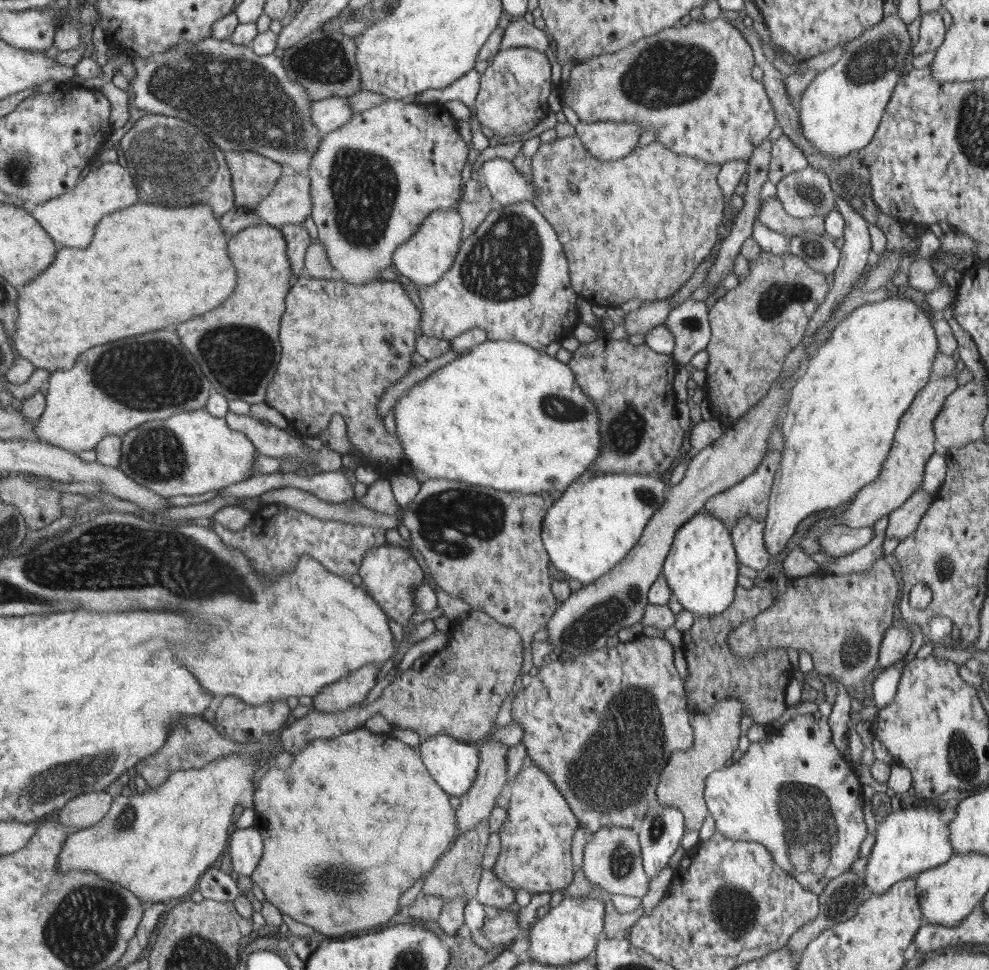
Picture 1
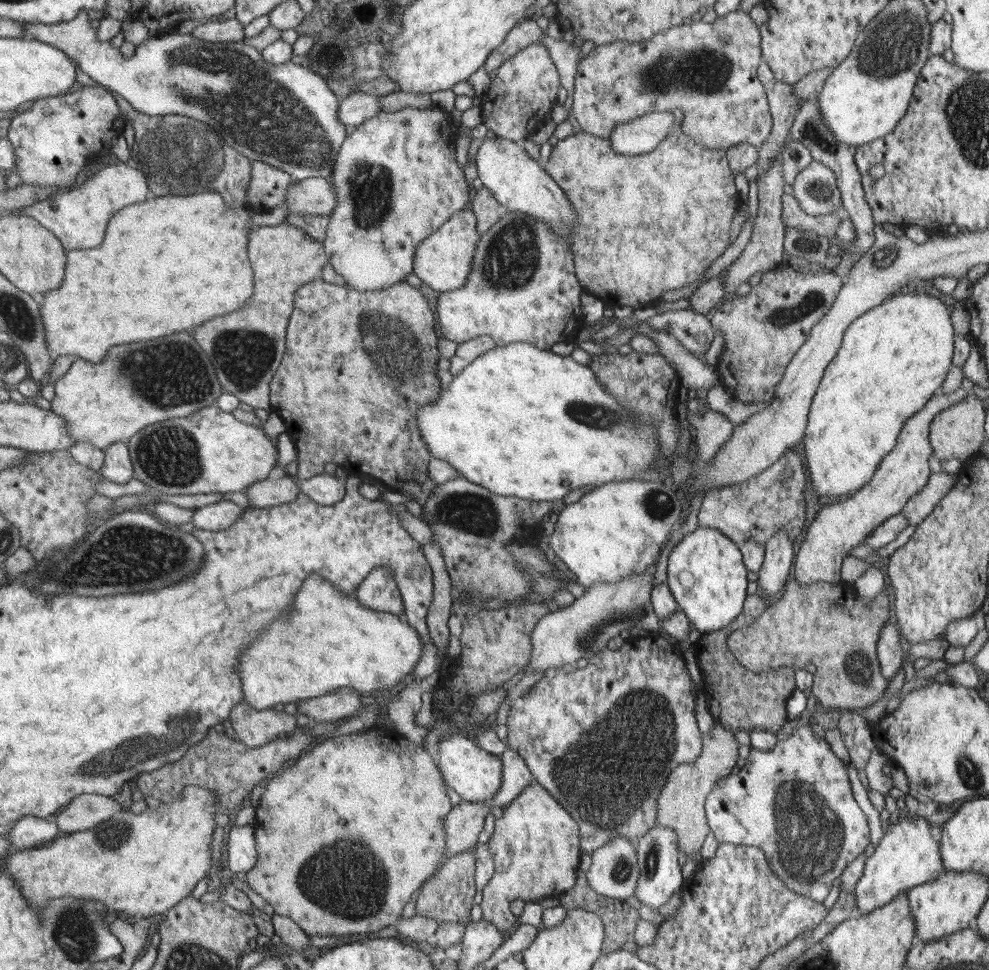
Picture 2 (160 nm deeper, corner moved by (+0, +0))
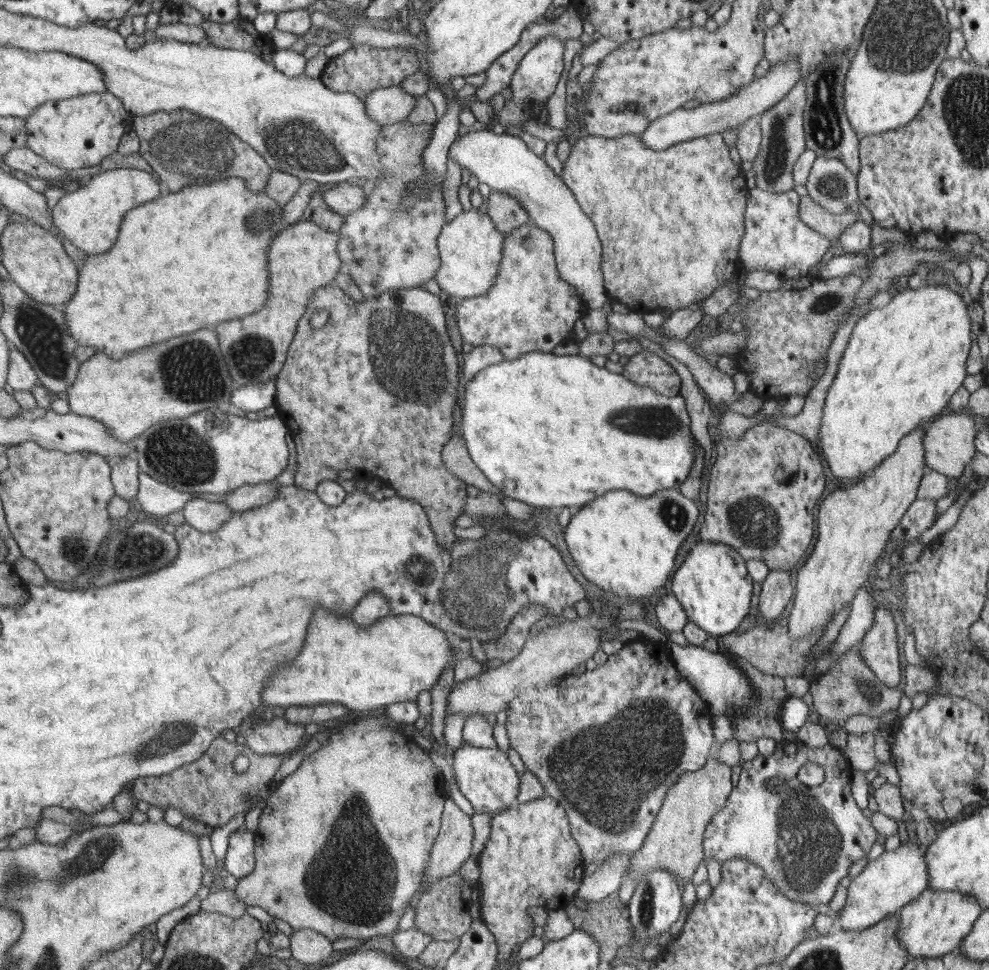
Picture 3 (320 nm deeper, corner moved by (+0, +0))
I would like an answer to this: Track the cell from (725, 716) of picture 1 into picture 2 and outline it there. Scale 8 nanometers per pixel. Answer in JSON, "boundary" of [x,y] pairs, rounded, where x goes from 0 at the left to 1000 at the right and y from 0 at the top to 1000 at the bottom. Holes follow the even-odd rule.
{"boundary":[[[737,751],[722,753],[720,757],[717,757],[717,755],[712,756],[708,779],[698,788],[692,786],[680,792],[663,824],[663,851],[674,852],[674,854],[678,854],[683,858],[685,875],[690,880],[694,880],[695,885],[700,886],[714,866],[718,857],[713,838],[715,821],[722,814],[724,807],[729,802],[734,802],[739,798],[740,792],[744,790],[744,784],[746,784],[747,779],[746,769],[746,764],[744,764],[741,754],[737,753]]]}

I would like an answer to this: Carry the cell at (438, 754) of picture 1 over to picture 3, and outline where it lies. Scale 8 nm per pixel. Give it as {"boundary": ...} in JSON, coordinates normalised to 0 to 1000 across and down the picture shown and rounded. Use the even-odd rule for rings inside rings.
{"boundary":[[[467,769],[461,772],[457,780],[465,816],[475,826],[479,837],[507,837],[521,831],[526,816],[526,801],[513,776],[505,771],[481,771]]]}

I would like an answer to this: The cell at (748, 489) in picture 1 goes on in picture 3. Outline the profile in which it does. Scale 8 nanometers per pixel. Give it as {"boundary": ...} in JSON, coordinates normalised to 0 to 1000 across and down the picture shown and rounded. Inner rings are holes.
{"boundary":[[[774,434],[754,442],[750,449],[745,453],[731,452],[723,460],[724,474],[719,482],[718,495],[715,505],[715,526],[709,542],[709,557],[714,559],[728,559],[734,561],[745,568],[749,569],[750,575],[769,576],[769,578],[780,588],[797,588],[800,589],[803,584],[807,584],[807,579],[811,577],[811,573],[815,571],[821,555],[823,555],[823,528],[831,508],[835,503],[835,492],[833,491],[833,481],[829,477],[827,467],[823,465],[823,459],[820,455],[801,445],[800,443],[791,441],[780,434]]]}

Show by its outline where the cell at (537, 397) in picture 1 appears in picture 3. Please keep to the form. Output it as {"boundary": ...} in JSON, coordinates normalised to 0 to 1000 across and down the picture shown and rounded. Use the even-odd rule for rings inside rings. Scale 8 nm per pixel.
{"boundary":[[[533,363],[522,371],[510,370],[504,375],[486,381],[483,390],[473,394],[471,398],[471,416],[467,420],[465,445],[471,454],[471,460],[479,478],[483,480],[491,493],[504,501],[512,511],[532,518],[540,523],[563,526],[574,523],[577,534],[601,513],[617,505],[636,505],[645,511],[657,511],[672,503],[687,503],[696,493],[702,473],[704,472],[703,449],[699,444],[699,431],[696,427],[693,410],[686,405],[684,408],[671,408],[655,397],[644,397],[631,390],[631,387],[618,384],[613,378],[605,378],[596,369],[586,366],[561,366],[556,363]]]}

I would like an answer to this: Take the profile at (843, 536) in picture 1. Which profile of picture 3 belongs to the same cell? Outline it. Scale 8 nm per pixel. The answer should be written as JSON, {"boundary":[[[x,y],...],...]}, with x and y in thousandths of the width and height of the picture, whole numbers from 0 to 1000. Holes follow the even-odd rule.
{"boundary":[[[926,513],[901,551],[901,561],[921,559],[936,548],[947,536],[946,516]]]}

